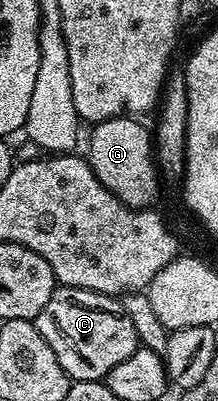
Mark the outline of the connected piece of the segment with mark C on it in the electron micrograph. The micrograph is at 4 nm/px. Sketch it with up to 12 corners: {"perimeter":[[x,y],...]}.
{"perimeter":[[58,286],[34,323],[73,381],[138,347],[123,303]]}

